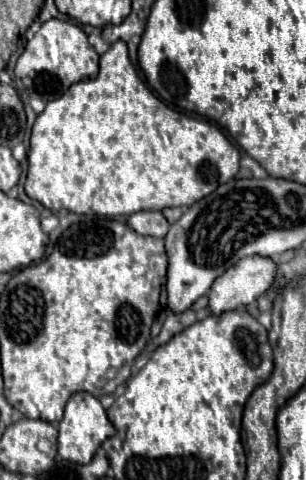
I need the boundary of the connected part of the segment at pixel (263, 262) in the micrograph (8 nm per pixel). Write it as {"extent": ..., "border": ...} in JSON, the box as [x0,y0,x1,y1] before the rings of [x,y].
{"extent":[208,256,276,314],"border":[[[254,256],[238,260],[212,284],[208,292],[210,312],[222,314],[252,304],[272,286],[274,276],[276,262],[272,258]]]}

